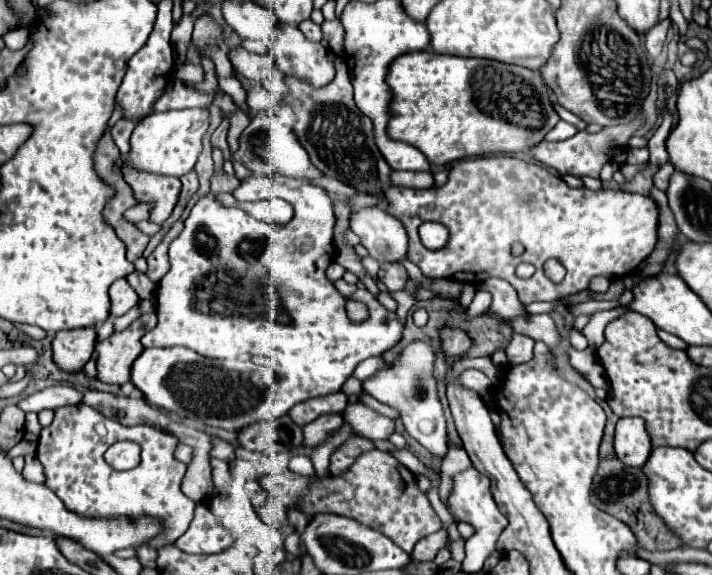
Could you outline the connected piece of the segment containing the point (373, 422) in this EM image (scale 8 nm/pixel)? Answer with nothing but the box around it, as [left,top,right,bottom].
[344,403,394,439]

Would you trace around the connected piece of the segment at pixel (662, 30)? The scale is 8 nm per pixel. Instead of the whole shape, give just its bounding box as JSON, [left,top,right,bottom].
[644,17,672,60]

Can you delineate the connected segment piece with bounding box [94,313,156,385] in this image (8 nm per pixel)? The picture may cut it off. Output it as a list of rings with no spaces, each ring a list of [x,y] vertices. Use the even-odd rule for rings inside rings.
[[[156,313],[142,315],[130,327],[96,343],[96,379],[110,385],[124,385],[130,379],[130,367],[142,353],[142,333],[156,327]]]

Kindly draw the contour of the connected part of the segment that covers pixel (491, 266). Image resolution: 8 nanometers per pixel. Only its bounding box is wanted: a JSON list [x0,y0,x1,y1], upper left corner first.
[384,155,660,305]

